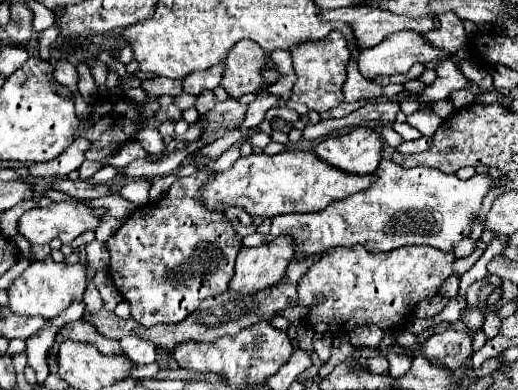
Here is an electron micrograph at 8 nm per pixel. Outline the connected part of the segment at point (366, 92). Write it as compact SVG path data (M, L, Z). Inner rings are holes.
M349 44L351 50L351 62L347 66L347 82L343 84L343 94L345 94L345 102L355 102L361 98L377 98L377 96L386 95L391 97L404 91L401 84L389 84L380 86L377 84L369 84L369 80L361 80L361 76L357 76L357 68L353 68L353 56L357 56L357 48L353 48L353 44Z

